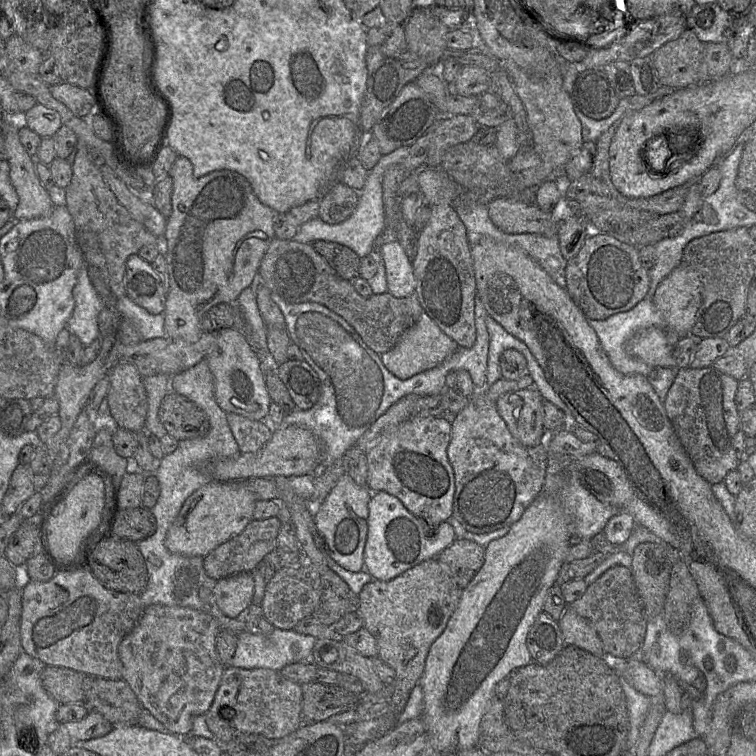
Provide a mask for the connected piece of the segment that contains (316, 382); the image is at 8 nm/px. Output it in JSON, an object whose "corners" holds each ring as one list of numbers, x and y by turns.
{"corners":[[288,360,277,365,276,374,285,385,297,409,307,410,314,406,322,387,317,373,308,363]]}

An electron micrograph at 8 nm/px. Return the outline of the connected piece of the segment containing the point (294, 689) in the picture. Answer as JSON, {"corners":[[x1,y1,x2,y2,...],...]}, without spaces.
{"corners":[[227,666,205,719,220,745,226,745,243,733,260,734,277,741,299,729,302,725,301,709,301,685,285,678,280,671]]}

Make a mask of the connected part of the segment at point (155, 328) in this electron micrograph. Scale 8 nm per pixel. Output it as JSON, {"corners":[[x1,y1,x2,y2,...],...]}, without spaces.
{"corners":[[127,295,116,300,114,307,123,317,134,325,142,340,166,336,164,329,164,313,151,314,134,303]]}

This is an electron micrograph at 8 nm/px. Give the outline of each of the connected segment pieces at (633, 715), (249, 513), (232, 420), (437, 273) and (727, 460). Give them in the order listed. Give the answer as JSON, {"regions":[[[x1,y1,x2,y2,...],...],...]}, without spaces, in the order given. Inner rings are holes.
{"regions":[[[620,676,620,684,626,698,630,729,627,736,627,749,634,746,650,707,650,697,637,691,624,677]],[[211,481,185,500,167,531,165,546,171,553,206,557,245,529,253,520,256,502,254,493,241,482]],[[226,413,226,418,239,453,256,452,273,433,273,428,265,422,265,419,254,421,235,413]],[[453,205,431,206,430,219,417,235,417,253,412,267,416,279,414,294,423,312,459,347,472,347,476,339,473,259,466,228]],[[713,366,678,368,664,402,667,416,697,473,711,485,722,482,730,471,737,469,741,460,733,446,734,436,740,430,740,412,735,403,738,382]]]}

